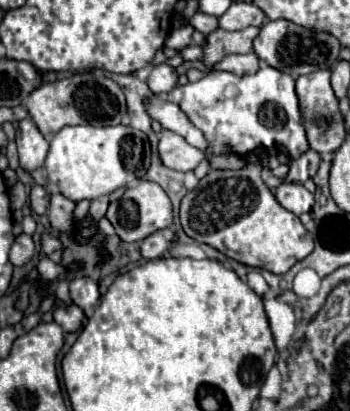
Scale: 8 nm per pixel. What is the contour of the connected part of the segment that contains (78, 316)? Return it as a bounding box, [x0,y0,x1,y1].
[54,305,84,331]

